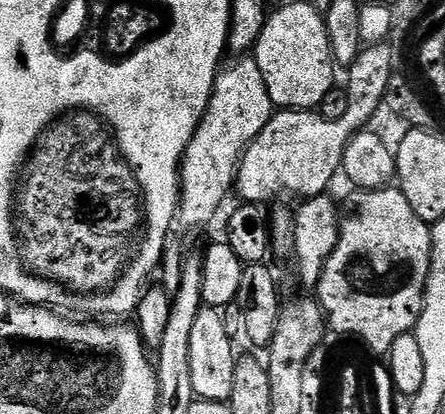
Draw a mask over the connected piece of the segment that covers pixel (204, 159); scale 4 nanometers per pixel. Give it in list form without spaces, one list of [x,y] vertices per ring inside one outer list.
[[[242,57],[239,63],[219,74],[214,82],[214,92],[205,117],[198,124],[196,133],[188,145],[186,155],[180,168],[180,223],[186,227],[206,227],[214,219],[214,214],[222,207],[229,191],[233,192],[238,177],[238,165],[246,148],[268,125],[268,121],[276,113],[272,97],[268,93],[268,85],[264,85],[264,73],[260,73],[260,65],[252,57]]]

